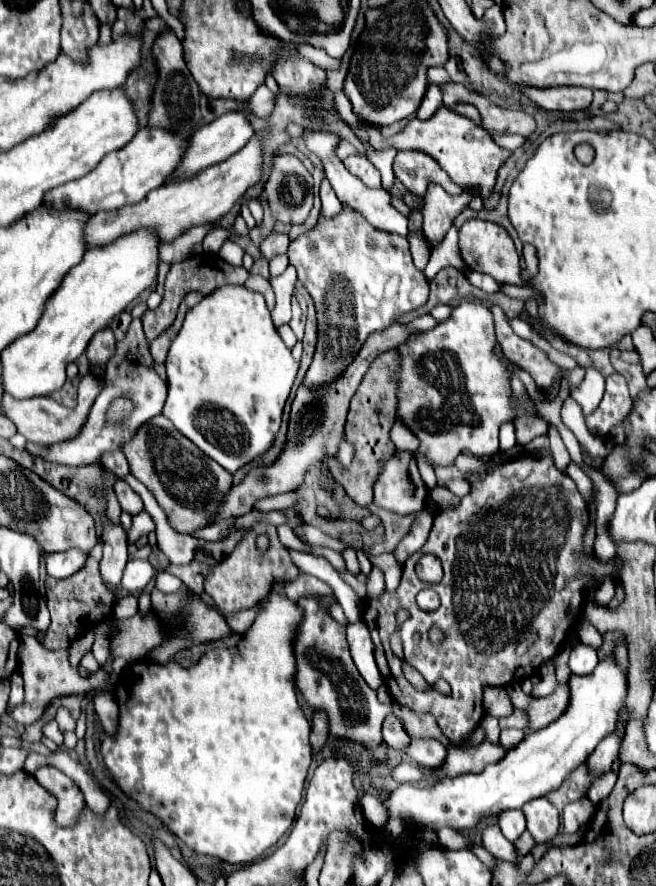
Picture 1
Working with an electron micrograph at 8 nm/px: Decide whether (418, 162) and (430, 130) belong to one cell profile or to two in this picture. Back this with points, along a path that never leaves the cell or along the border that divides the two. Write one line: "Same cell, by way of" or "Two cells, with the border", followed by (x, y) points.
Two cells, with the border (398, 151), (411, 151), (415, 149), (429, 154), (447, 172), (451, 180), (456, 182), (456, 185), (462, 186), (462, 189), (465, 190)

